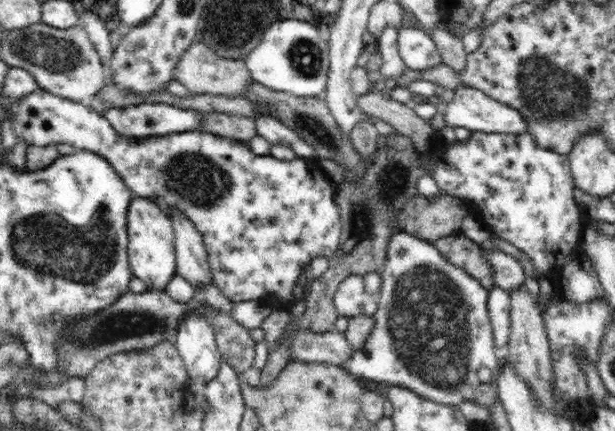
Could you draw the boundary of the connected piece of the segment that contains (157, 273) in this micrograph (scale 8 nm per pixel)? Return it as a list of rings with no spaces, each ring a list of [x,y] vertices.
[[[133,195],[127,211],[127,234],[128,260],[132,275],[143,281],[149,290],[165,290],[167,283],[176,276],[172,220],[153,201]]]

